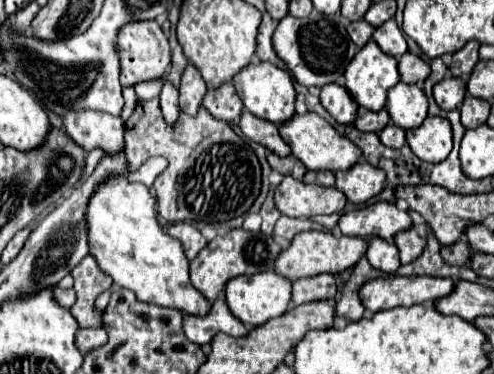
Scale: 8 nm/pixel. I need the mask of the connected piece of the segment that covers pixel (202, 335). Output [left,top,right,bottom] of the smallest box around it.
[183,299,249,345]

